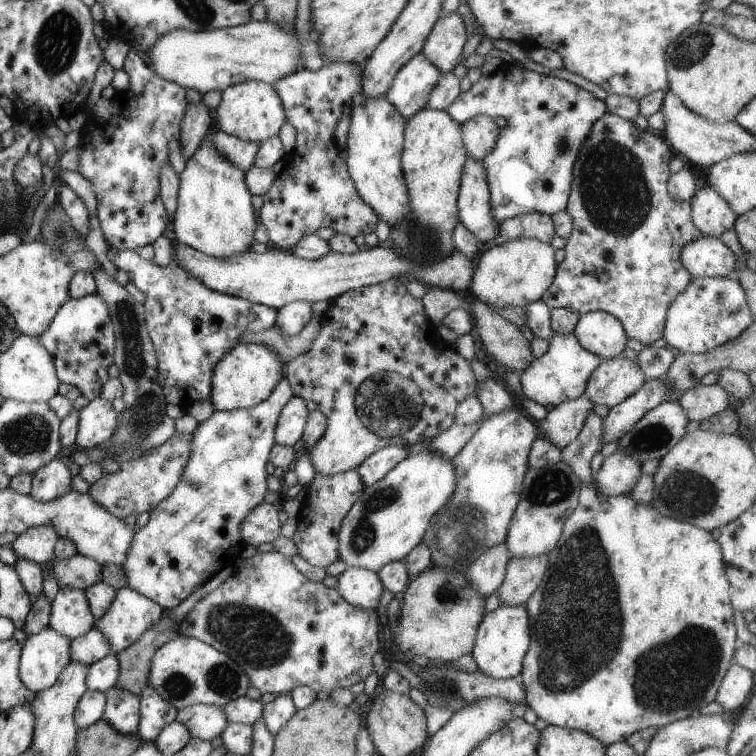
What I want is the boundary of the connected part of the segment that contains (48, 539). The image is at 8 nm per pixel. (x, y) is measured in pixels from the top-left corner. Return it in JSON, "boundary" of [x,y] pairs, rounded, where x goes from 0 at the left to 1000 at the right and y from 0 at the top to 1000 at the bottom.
{"boundary":[[[69,696],[40,697],[19,712],[19,717],[13,717],[11,724],[22,741],[32,738],[37,743],[60,749],[63,742],[73,739],[71,722],[77,712],[77,704]]]}

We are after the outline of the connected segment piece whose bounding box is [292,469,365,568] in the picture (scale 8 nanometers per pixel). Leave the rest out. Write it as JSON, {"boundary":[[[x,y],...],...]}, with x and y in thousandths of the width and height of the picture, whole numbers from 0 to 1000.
{"boundary":[[[471,620],[444,627],[426,630],[418,624],[413,640],[406,646],[405,656],[396,680],[393,701],[386,710],[394,733],[413,749],[431,751],[447,738],[447,704],[452,687],[480,653],[483,643]]]}

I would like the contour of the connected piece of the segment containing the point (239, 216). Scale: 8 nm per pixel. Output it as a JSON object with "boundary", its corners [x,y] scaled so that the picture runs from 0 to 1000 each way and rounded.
{"boundary":[[[288,168],[280,169],[270,179],[259,201],[245,214],[246,220],[237,231],[237,254],[234,257],[234,276],[228,291],[233,317],[251,328],[257,328],[272,339],[286,341],[304,341],[307,336],[323,336],[333,329],[336,323],[336,307],[341,291],[333,274],[333,257],[325,249],[325,229],[310,220],[307,214],[299,214],[299,209],[288,201],[280,183]]]}

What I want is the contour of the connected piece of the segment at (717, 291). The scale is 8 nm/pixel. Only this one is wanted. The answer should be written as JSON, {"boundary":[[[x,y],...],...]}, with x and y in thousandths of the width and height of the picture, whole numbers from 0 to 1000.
{"boundary":[[[917,366],[884,405],[877,447],[898,467],[931,467],[979,444],[999,421],[981,377],[966,366]]]}

